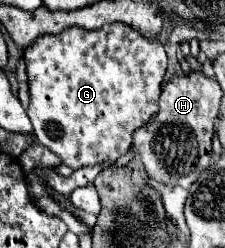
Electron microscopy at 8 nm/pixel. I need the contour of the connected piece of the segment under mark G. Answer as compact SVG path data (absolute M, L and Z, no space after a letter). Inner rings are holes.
M112 22L98 30L68 28L60 34L38 38L34 46L24 50L30 106L28 116L38 142L54 152L62 164L72 170L96 164L114 164L132 146L132 134L158 112L160 84L166 72L166 52L156 38L146 38L130 24Z

